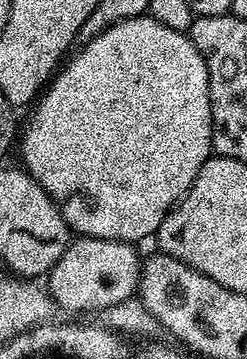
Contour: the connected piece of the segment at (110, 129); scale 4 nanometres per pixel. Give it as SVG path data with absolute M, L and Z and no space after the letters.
M140 16L136 18L123 19L120 22L113 23L109 28L105 28L103 32L95 36L95 38L88 42L82 43L60 65L57 73L52 77L51 81L47 83L45 89L40 93L37 101L34 103L33 109L35 111L31 114L31 119L27 122L27 127L22 127L21 142L23 138L23 162L28 174L37 180L37 184L41 184L41 188L45 188L45 192L59 205L59 211L63 213L63 219L67 221L68 227L76 235L86 236L88 238L108 238L109 240L117 240L118 242L130 242L132 244L139 244L142 238L147 238L156 233L161 224L161 220L165 220L165 216L174 206L179 203L179 199L184 198L187 194L187 189L193 184L193 180L197 176L197 172L201 172L201 164L205 164L207 158L212 157L213 151L211 148L211 101L209 100L209 72L207 71L207 61L203 59L203 53L192 44L190 37L181 32L173 32L173 28L165 28L165 24L157 24L157 20L153 20L149 16Z

